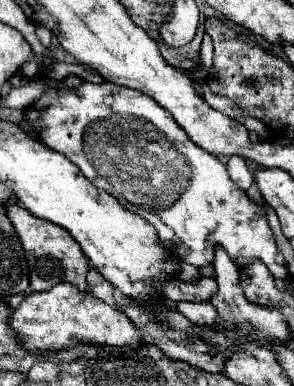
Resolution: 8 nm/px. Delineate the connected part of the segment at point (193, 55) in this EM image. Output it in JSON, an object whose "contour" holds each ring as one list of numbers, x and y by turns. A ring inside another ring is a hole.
{"contour":[[198,30,198,34,194,36,194,40,182,48,170,48,166,44,160,42,160,52,166,58,168,64,172,64,174,68,180,70,194,70,196,66,200,66,200,44,202,44,202,36,204,32]]}

